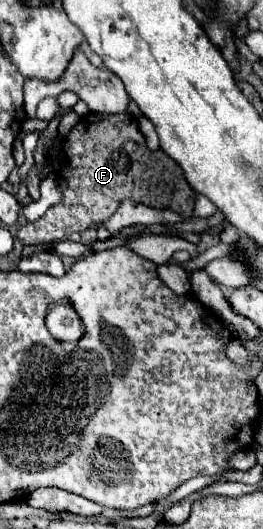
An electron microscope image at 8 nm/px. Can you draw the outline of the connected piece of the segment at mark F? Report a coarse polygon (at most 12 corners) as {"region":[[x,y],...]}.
{"region":[[88,113],[62,141],[62,203],[24,245],[108,221],[130,197],[192,215],[196,193],[130,113]]}

